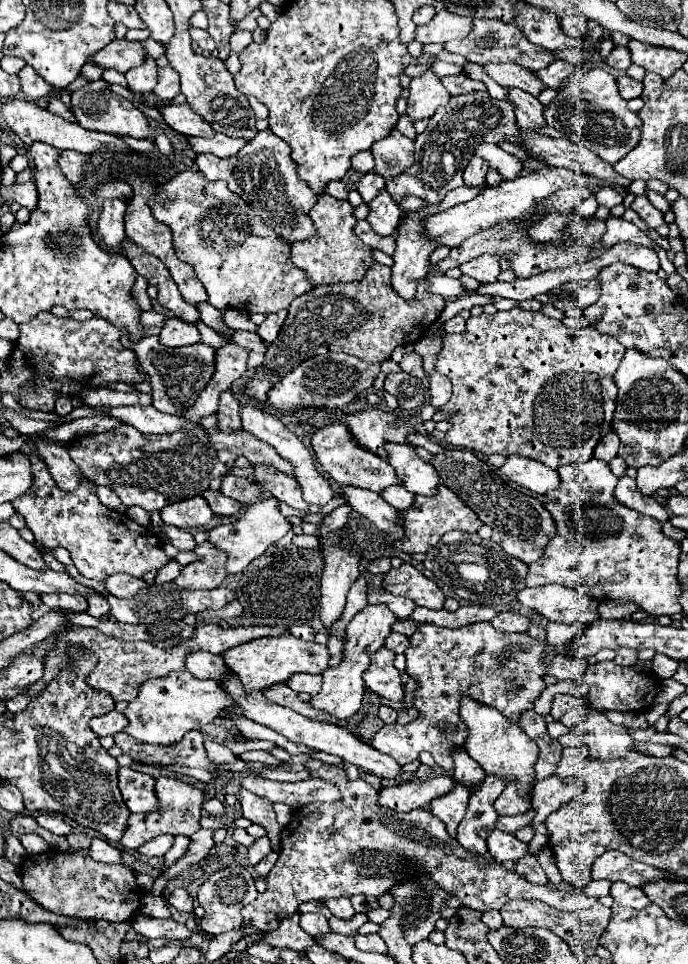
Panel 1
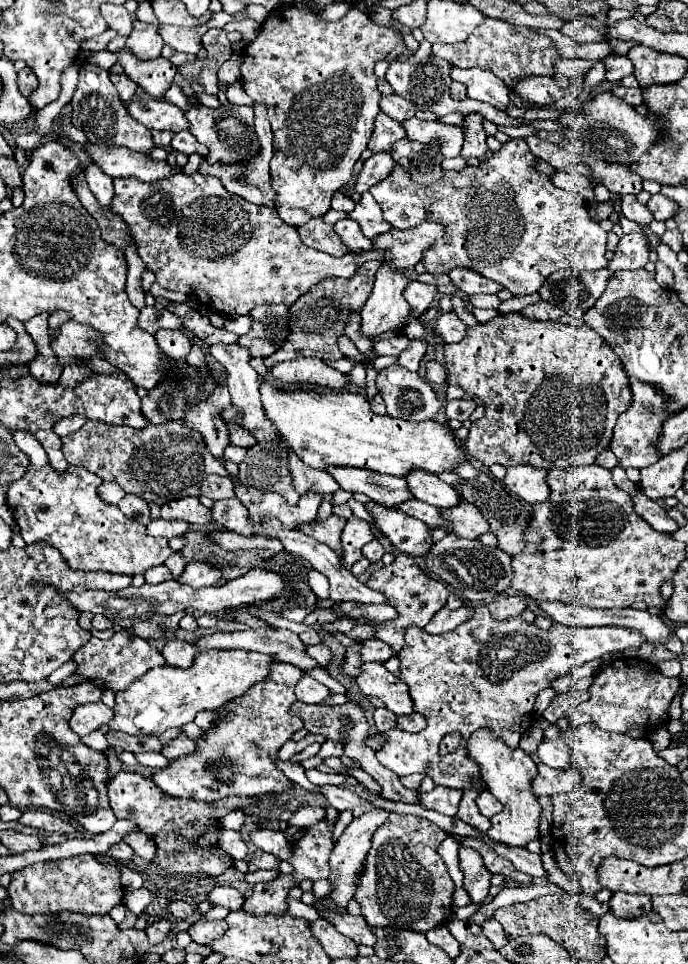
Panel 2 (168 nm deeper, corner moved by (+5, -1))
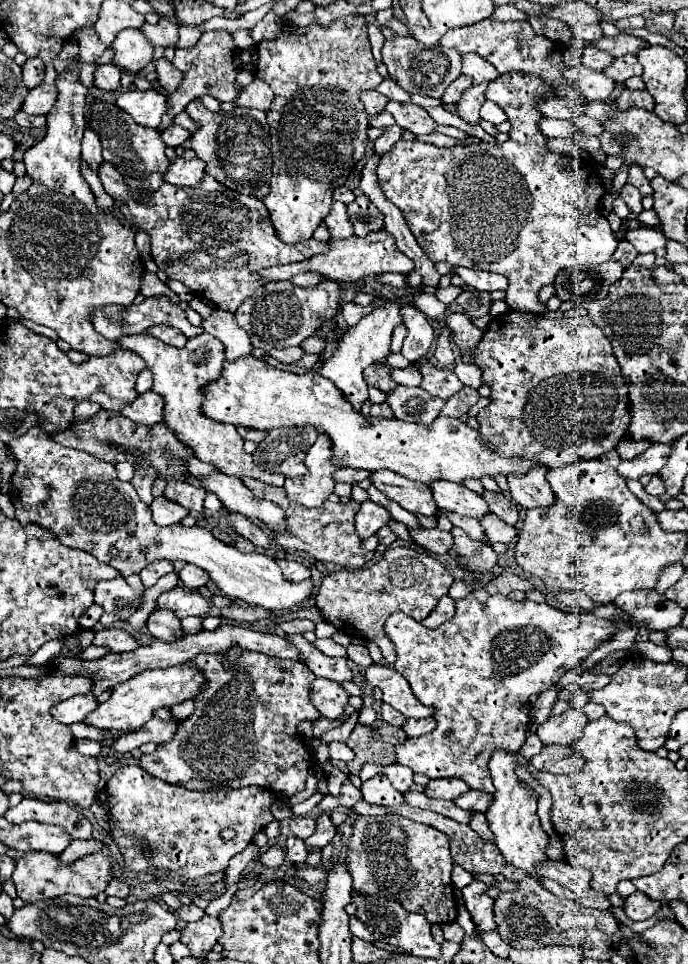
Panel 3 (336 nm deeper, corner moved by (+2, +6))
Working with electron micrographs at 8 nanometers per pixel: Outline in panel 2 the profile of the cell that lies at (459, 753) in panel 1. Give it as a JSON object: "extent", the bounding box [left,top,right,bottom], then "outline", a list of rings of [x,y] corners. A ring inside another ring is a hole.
{"extent":[457,789,491,833],"outline":[[[467,789],[463,791],[463,799],[459,803],[459,811],[457,811],[457,817],[461,821],[465,821],[467,825],[471,825],[473,829],[477,829],[479,833],[487,833],[491,823],[487,817],[483,817],[479,811],[477,811],[477,805],[475,805],[475,799],[477,799],[479,791],[475,789]]]}

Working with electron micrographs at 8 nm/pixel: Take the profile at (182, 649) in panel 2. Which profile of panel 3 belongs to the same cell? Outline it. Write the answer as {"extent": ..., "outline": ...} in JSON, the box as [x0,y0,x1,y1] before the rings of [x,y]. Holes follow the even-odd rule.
{"extent":[146,608,184,642],"outline":[[[166,608],[164,610],[154,610],[150,614],[146,626],[152,632],[152,636],[156,640],[162,640],[162,642],[176,642],[184,636],[180,620],[172,612],[168,612]]]}

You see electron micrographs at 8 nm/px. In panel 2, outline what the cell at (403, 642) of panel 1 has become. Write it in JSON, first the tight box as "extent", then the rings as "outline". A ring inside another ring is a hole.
{"extent":[361,639,393,663],"outline":[[[369,639],[361,643],[361,661],[369,663],[369,661],[387,661],[389,657],[393,657],[393,651],[387,643],[381,643],[379,639]]]}

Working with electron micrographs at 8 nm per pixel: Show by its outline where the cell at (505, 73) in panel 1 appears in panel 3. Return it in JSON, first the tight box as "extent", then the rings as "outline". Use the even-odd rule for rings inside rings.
{"extent":[562,64,616,102],"outline":[[[578,64],[574,68],[566,68],[562,72],[562,78],[568,82],[568,86],[576,88],[586,96],[586,100],[602,100],[608,102],[612,98],[612,92],[616,88],[616,82],[606,78],[602,72],[594,72],[586,68],[584,64]]]}

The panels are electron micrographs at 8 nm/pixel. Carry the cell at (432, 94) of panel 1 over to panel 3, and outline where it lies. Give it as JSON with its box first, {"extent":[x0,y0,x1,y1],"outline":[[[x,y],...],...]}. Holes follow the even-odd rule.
{"extent":[382,36,462,100],"outline":[[[396,36],[384,42],[382,60],[388,66],[390,76],[408,94],[424,94],[424,96],[432,96],[438,100],[442,98],[448,84],[460,76],[460,66],[462,66],[462,56],[454,48],[444,48],[440,44],[434,48],[426,48],[412,36]]]}

